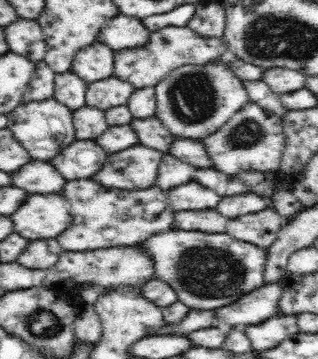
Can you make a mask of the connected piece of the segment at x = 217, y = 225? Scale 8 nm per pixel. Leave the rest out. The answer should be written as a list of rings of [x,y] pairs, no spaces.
[[[215,209],[175,213],[175,227],[177,229],[199,229],[205,233],[225,233],[229,220],[228,217],[223,217]]]

